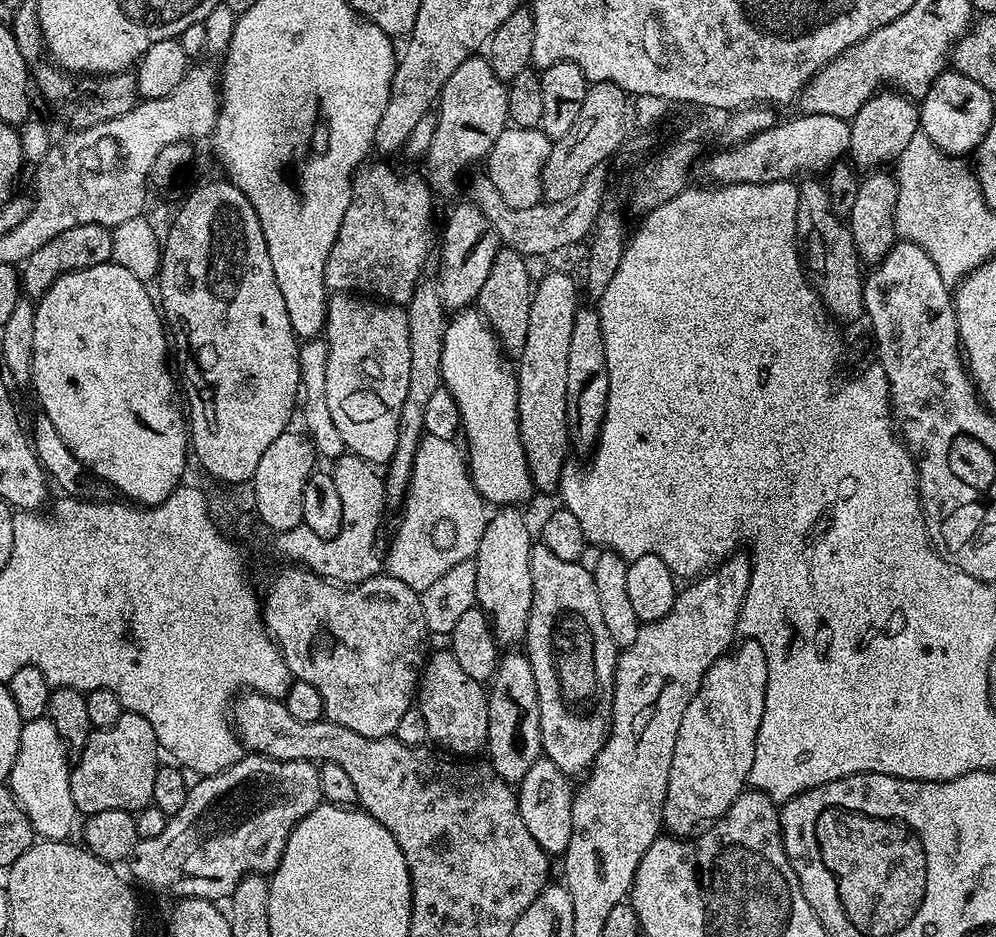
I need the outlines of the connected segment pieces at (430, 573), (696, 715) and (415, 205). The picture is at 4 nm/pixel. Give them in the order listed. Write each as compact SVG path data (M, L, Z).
M427 434L420 437L402 511L404 517L396 528L388 560L392 563L391 575L406 582L415 592L434 586L450 566L475 557L490 512L474 486L465 453L456 440Z
M744 638L739 644L735 651L720 656L706 670L702 686L690 698L690 706L682 714L682 726L678 726L663 822L663 827L677 838L687 837L687 832L695 833L701 826L719 820L748 784L756 735L764 713L768 663L757 640Z
M370 164L352 185L346 218L342 218L330 258L326 258L324 287L336 294L367 294L404 306L422 280L420 271L432 240L434 193L427 179L399 176L388 164Z

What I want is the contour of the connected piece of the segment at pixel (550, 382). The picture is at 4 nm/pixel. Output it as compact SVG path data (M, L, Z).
M548 272L541 280L539 277L535 281L526 346L518 354L520 368L518 364L515 374L522 450L526 454L532 487L537 493L555 493L559 489L560 475L570 456L566 422L566 361L570 355L577 307L574 277L564 272Z

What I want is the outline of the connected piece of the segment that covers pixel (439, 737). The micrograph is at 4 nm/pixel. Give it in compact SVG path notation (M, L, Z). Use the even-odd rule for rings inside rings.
M451 650L435 652L425 659L418 685L418 707L422 710L422 718L426 718L429 741L433 745L441 744L445 748L443 751L453 757L475 757L472 755L488 743L488 693L485 685L462 671Z

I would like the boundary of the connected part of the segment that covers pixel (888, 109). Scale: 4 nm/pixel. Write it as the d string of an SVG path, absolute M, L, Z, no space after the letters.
M881 90L876 95L870 97L862 106L862 110L858 110L858 114L853 116L850 121L850 127L846 132L846 148L852 157L851 163L860 170L876 170L889 160L895 161L897 156L902 154L902 150L906 150L906 146L910 143L910 138L914 138L914 134L920 128L920 110L913 101L907 96L895 90Z

